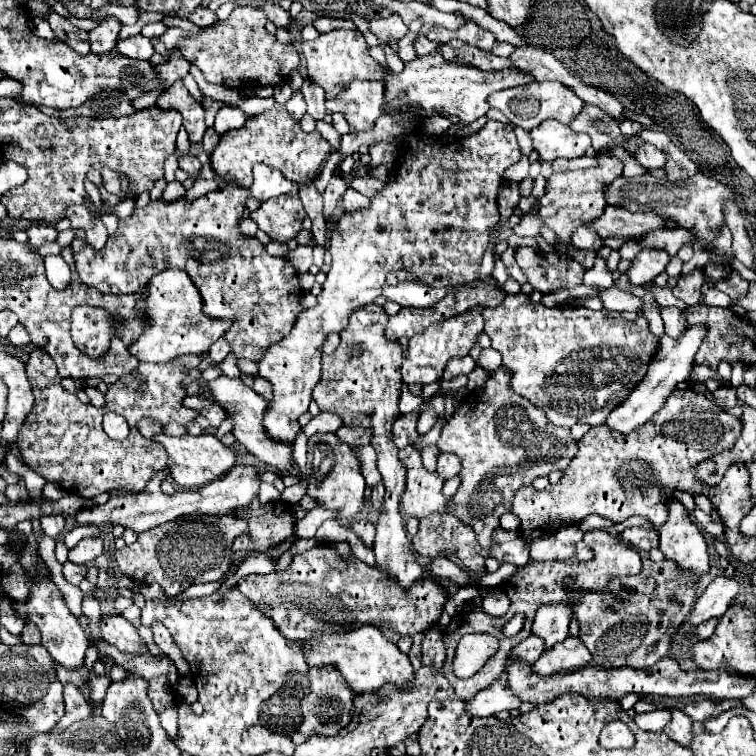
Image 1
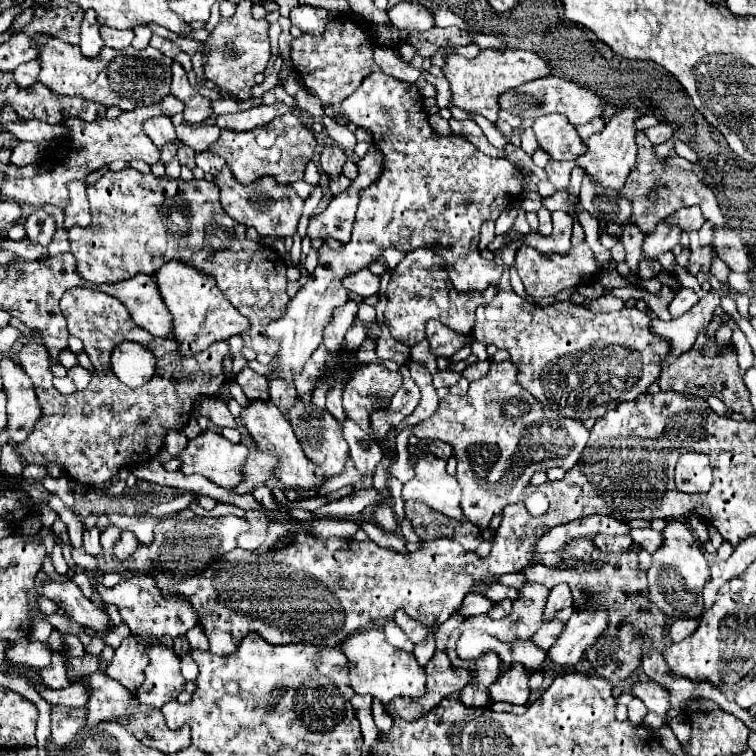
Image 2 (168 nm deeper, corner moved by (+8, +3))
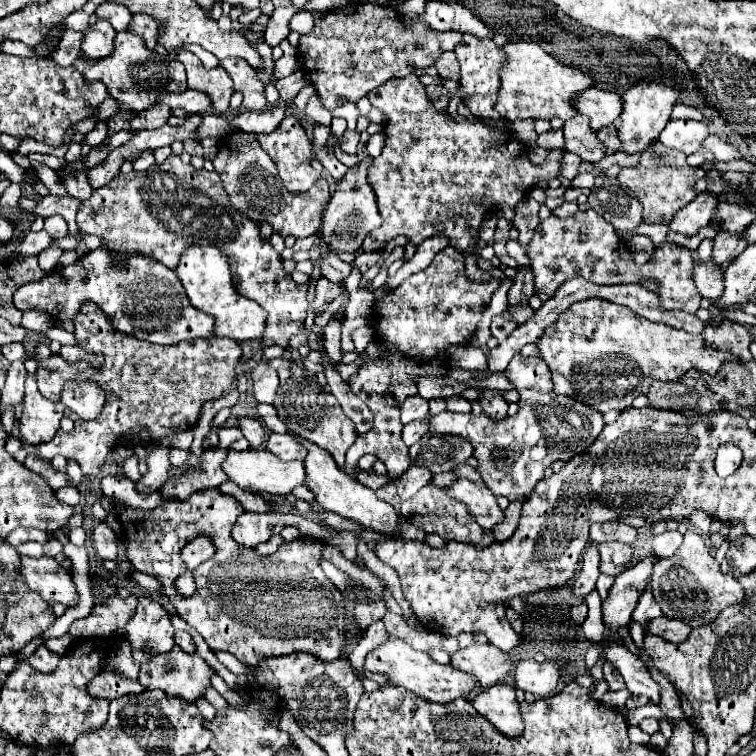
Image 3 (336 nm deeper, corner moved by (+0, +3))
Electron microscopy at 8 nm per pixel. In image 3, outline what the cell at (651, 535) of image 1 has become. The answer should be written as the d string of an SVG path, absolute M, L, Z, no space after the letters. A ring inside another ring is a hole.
M664 532L664 534L656 536L654 542L652 542L654 554L660 554L662 558L672 556L678 550L680 544L682 544L682 534L680 532Z

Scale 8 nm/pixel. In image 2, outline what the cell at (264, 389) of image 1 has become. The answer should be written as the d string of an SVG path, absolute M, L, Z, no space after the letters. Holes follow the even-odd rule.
M244 368L238 376L236 382L242 386L244 394L248 398L258 398L258 400L268 400L268 378L266 376L256 376L256 372L252 372L250 368Z

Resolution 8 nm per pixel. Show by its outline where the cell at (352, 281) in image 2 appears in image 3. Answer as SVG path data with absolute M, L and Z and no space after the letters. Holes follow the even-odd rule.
M336 254L320 256L318 258L318 268L320 268L320 274L334 284L342 284L342 280L350 274L350 264L342 262Z

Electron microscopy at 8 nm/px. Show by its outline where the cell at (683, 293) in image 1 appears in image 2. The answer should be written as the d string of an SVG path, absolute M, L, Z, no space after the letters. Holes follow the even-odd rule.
M690 244L690 258L688 258L688 266L686 270L690 274L698 274L698 272L708 272L710 270L710 260L712 260L712 248L708 246L700 246L700 244Z

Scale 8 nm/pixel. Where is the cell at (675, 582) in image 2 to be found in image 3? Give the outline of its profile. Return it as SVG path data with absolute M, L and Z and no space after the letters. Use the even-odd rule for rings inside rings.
M690 530L684 534L684 542L678 552L656 564L650 590L654 594L654 600L660 604L664 616L682 620L692 628L712 624L726 606L738 606L746 602L746 592L740 582L720 572L720 564L710 554L704 538Z

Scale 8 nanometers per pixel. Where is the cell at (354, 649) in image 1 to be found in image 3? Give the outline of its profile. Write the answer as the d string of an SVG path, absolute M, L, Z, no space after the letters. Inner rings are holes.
M394 638L388 644L372 650L366 656L364 668L370 670L370 672L382 672L382 674L386 674L390 678L390 684L404 686L404 688L412 690L414 694L418 694L420 698L426 698L426 700L438 702L438 704L448 704L448 702L452 702L456 698L464 698L464 696L478 690L478 680L472 674L456 670L456 668L452 668L448 664L446 666L438 664L438 662L434 662L430 658L430 654L418 652L418 650L410 648L406 642L402 642L398 638Z

